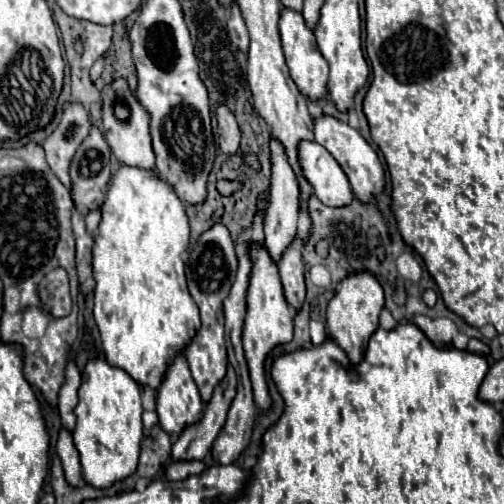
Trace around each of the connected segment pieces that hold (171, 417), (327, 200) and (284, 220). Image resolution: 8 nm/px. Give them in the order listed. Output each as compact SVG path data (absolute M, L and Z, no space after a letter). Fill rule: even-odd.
M178 355L168 367L168 373L156 393L160 427L164 427L168 435L176 437L184 431L184 423L196 423L196 419L200 419L200 411L204 411L204 403L198 387L190 375L186 357Z
M302 141L298 149L304 177L312 185L314 195L324 205L344 207L344 203L352 199L352 189L338 161L314 141Z
M270 139L270 155L272 155L272 183L270 183L270 207L264 219L264 235L266 235L266 251L272 257L272 261L278 265L280 255L284 255L284 251L288 251L288 243L292 243L292 239L296 237L296 221L298 221L298 197L300 197L300 189L298 189L298 179L292 173L282 145L276 139Z

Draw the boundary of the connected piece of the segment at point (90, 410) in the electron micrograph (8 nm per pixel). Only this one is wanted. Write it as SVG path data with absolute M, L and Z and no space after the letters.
M102 357L88 361L78 389L78 405L74 443L80 453L82 479L96 487L108 489L116 481L136 471L136 455L140 455L142 439L142 403L138 383L122 369L110 367Z

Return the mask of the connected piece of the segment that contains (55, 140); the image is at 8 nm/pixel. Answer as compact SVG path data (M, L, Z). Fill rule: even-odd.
M70 103L64 109L62 123L58 125L58 129L44 141L46 161L68 191L72 191L72 179L68 175L68 167L72 163L78 145L88 135L90 125L92 121L88 111L78 103Z

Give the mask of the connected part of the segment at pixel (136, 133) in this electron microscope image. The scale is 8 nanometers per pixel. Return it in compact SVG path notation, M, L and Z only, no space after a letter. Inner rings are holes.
M116 79L110 83L110 87L102 93L102 123L104 123L104 135L108 139L108 145L112 149L112 155L120 161L120 165L128 167L140 167L154 171L154 151L150 143L150 131L148 131L148 113L146 109L136 101L132 91L128 89L124 79Z

